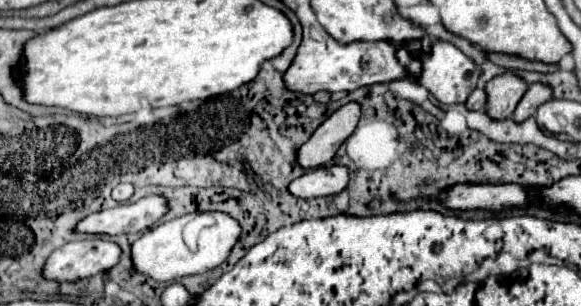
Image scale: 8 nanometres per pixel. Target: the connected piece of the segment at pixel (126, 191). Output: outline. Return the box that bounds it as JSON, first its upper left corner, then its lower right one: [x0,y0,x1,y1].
[111,184,133,202]

